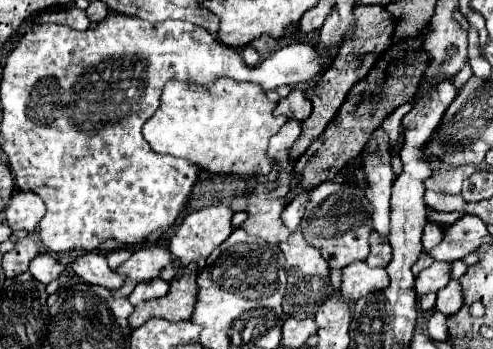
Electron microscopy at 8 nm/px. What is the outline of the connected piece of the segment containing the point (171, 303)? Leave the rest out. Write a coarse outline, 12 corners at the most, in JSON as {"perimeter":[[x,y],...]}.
{"perimeter":[[197,266],[179,268],[167,296],[137,304],[137,328],[155,316],[189,320]]}

